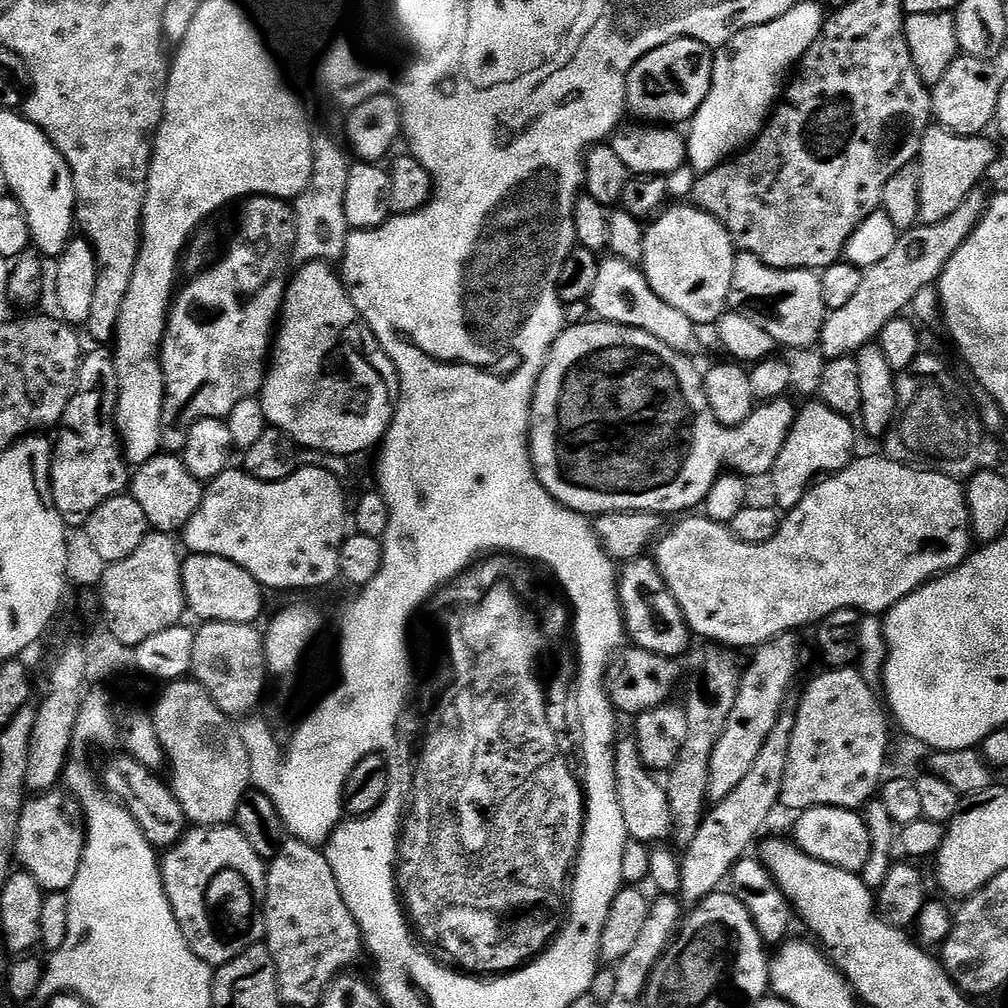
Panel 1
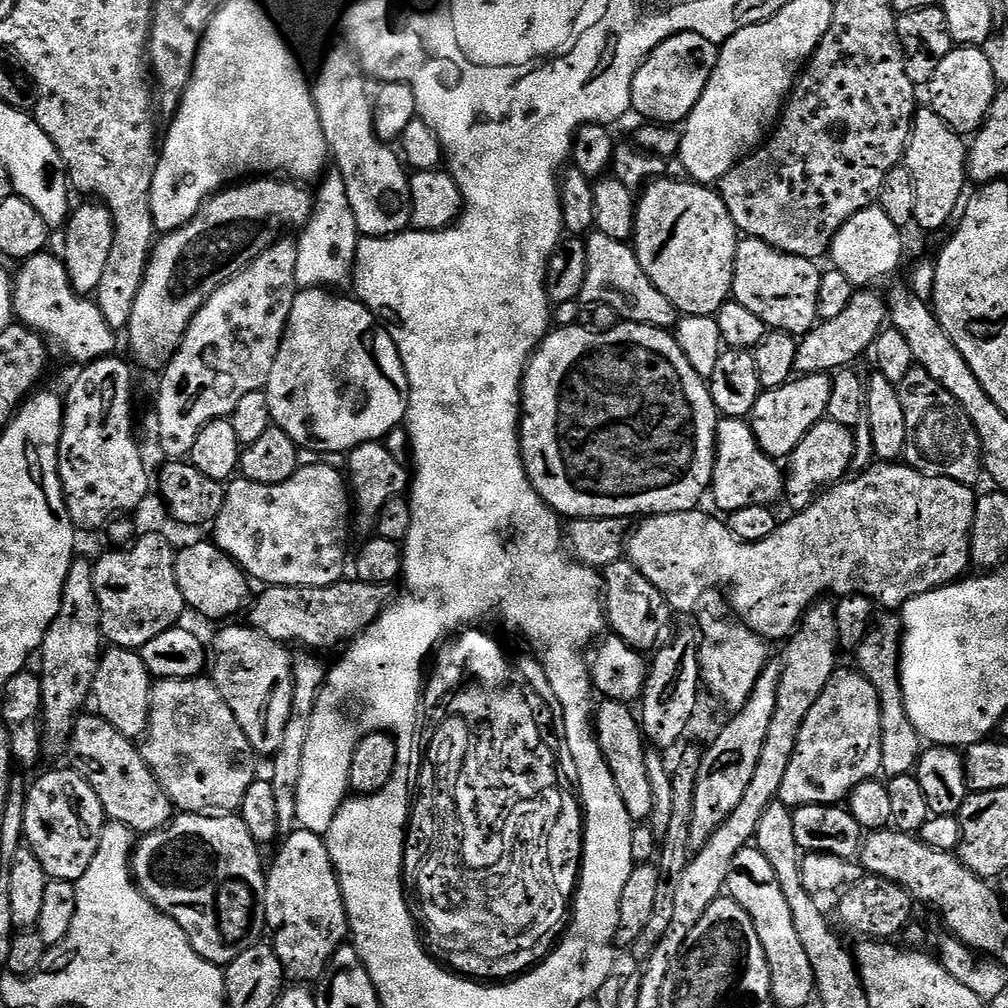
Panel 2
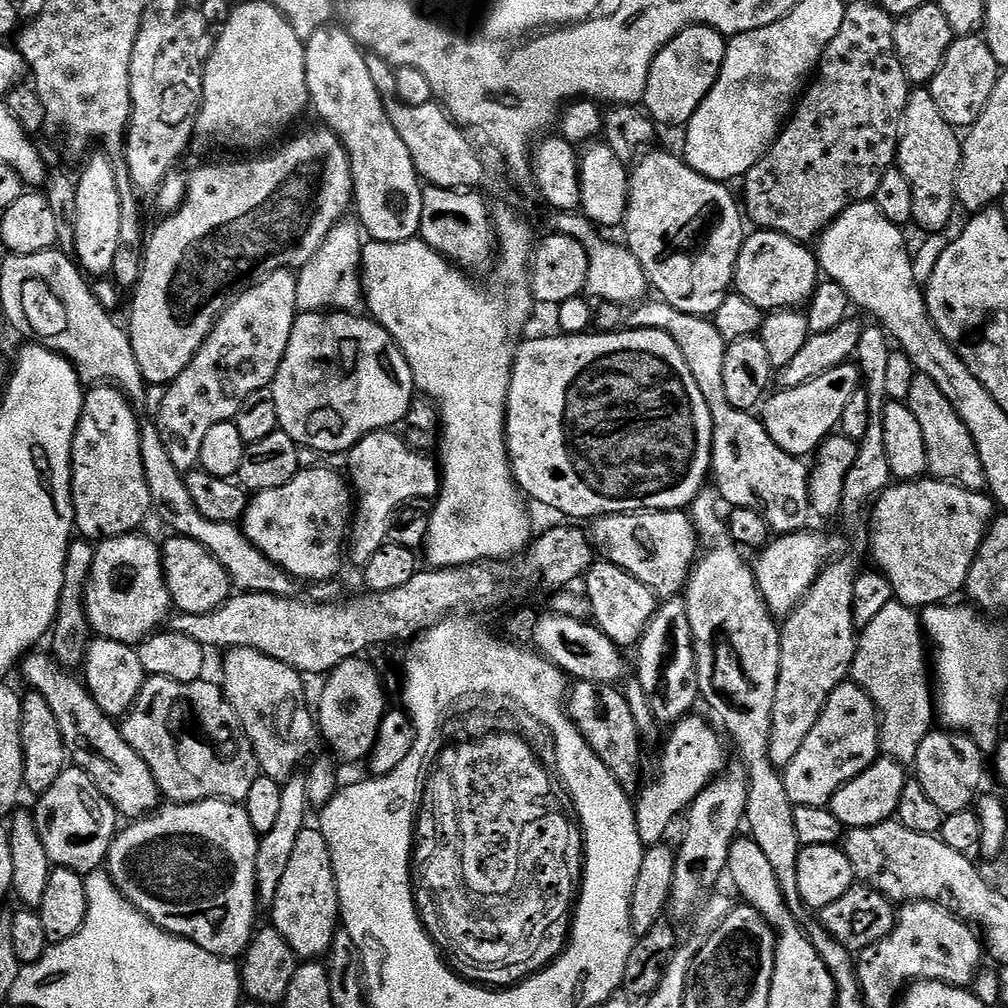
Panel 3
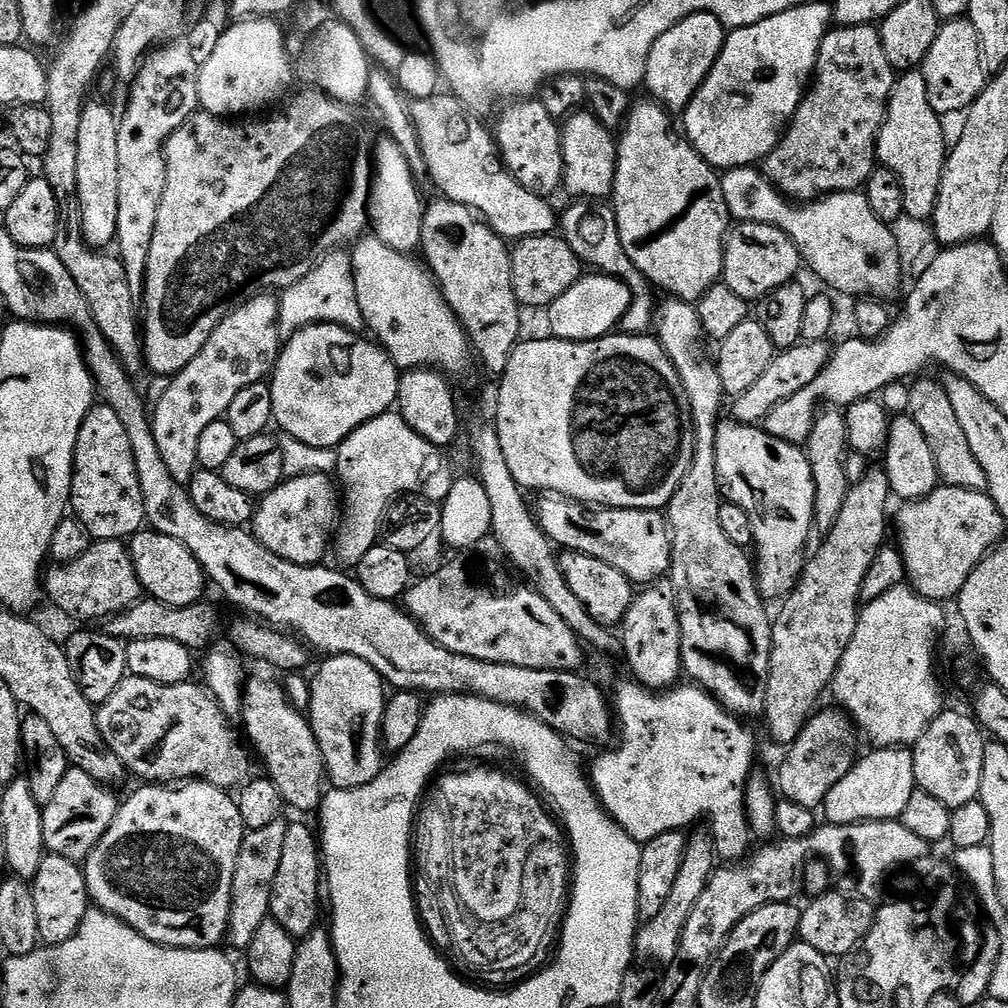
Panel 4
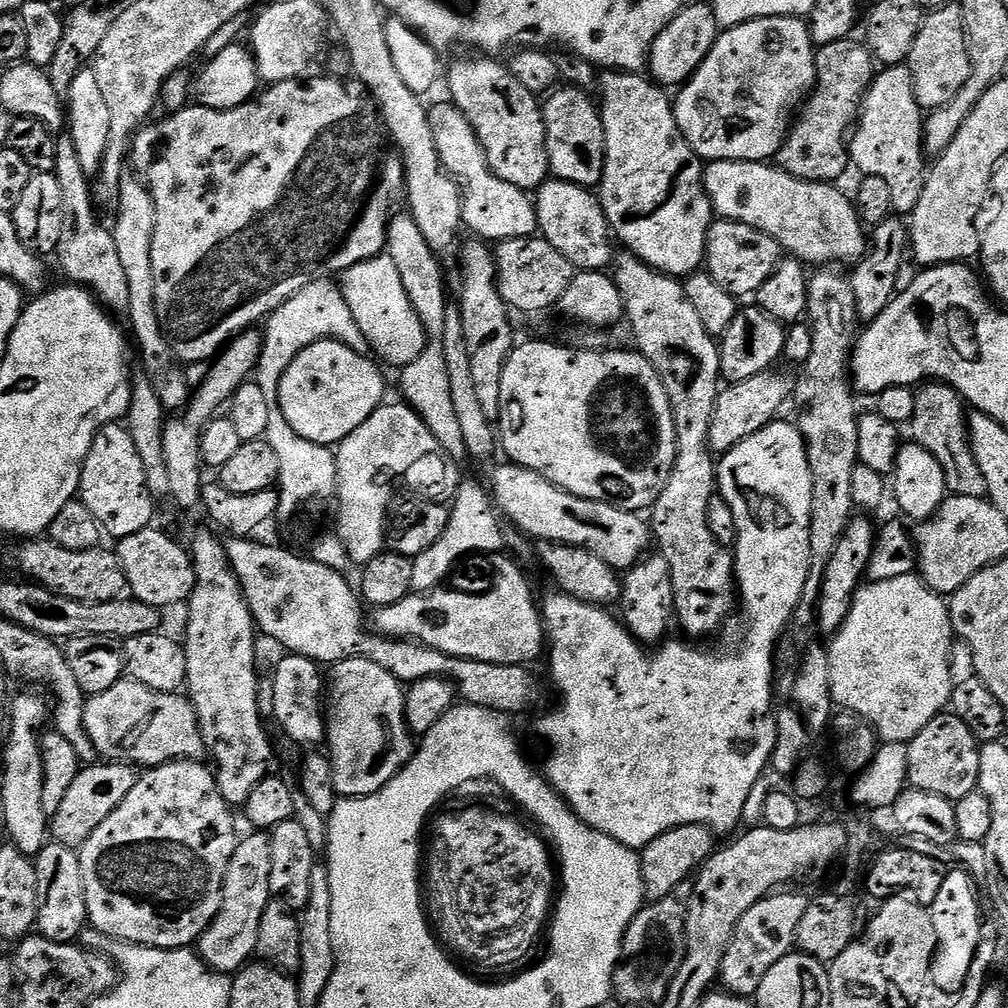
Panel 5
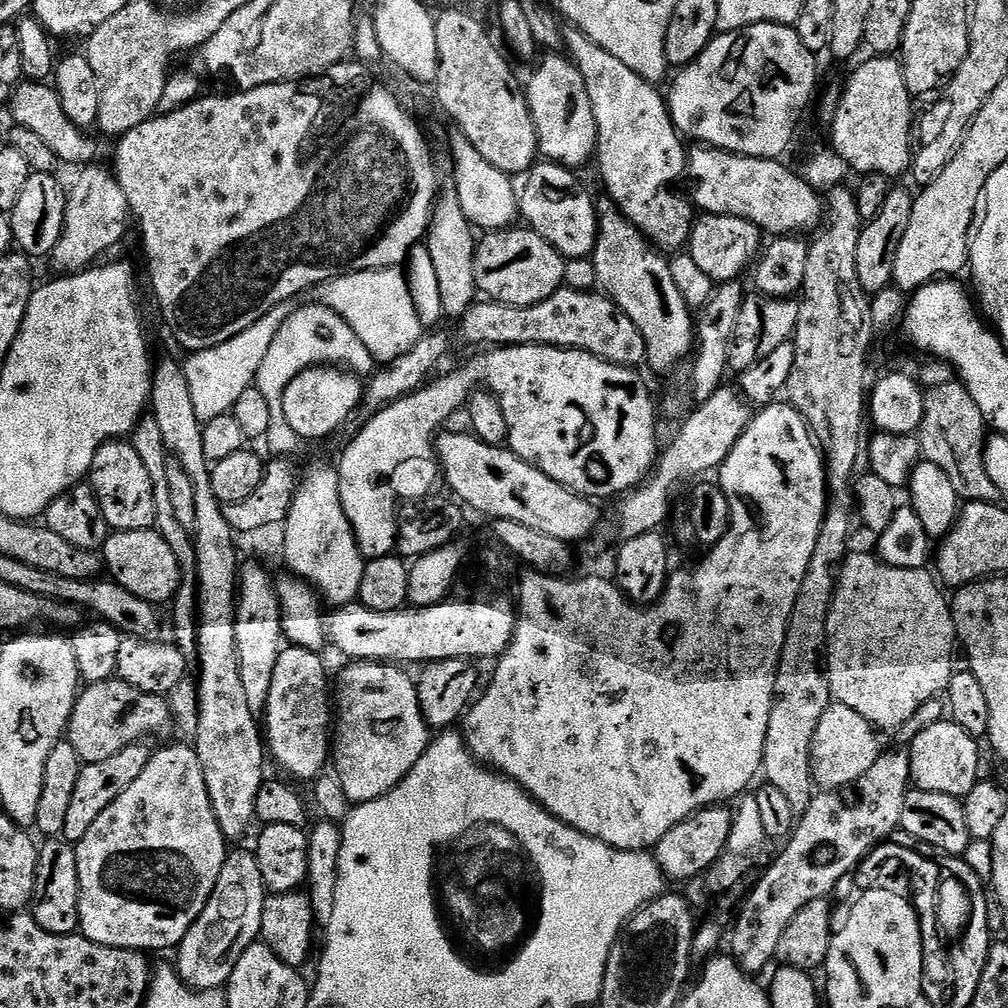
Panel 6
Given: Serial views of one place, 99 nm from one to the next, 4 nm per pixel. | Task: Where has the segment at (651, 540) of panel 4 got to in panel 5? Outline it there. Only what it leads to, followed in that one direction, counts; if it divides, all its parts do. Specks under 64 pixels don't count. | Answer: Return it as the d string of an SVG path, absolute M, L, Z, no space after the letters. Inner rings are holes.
M511 462L503 463L492 472L490 495L499 515L509 516L525 537L536 536L537 541L552 540L556 544L585 548L617 570L632 568L649 551L650 528L643 515L616 508L613 504L578 498L551 484L542 474Z

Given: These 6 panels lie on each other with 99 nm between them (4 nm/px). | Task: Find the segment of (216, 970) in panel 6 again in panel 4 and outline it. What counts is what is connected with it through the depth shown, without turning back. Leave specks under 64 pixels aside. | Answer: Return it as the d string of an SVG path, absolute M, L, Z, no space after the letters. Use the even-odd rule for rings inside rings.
M281 818L262 826L259 830L247 831L244 835L238 866L235 868L227 935L229 942L231 941L240 950L248 948L255 931L271 915L270 895L273 893L274 878L277 877L282 862L283 843L286 842L288 825L289 823Z

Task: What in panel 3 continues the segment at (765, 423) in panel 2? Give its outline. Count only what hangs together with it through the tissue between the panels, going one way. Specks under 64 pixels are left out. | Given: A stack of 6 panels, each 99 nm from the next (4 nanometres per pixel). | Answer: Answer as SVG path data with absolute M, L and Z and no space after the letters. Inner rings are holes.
M845 362L806 381L804 385L773 391L766 400L766 427L770 438L774 438L778 447L786 450L786 454L801 458L808 458L808 455L811 457L837 431L842 410L846 410L846 402L850 402L850 394L854 394L861 384L857 365Z

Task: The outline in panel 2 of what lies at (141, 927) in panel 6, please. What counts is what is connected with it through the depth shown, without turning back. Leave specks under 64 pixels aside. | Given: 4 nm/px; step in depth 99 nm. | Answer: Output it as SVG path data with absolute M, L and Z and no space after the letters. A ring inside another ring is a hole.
M180 814L173 819L167 828L159 828L157 832L149 832L139 837L132 853L132 875L136 882L136 887L144 893L144 896L160 912L165 912L186 934L190 946L202 958L206 958L212 964L227 966L234 962L240 954L247 950L250 945L257 943L261 939L260 935L265 935L266 925L264 923L264 891L266 890L266 864L260 861L261 849L258 847L255 838L246 830L246 822L236 814Z

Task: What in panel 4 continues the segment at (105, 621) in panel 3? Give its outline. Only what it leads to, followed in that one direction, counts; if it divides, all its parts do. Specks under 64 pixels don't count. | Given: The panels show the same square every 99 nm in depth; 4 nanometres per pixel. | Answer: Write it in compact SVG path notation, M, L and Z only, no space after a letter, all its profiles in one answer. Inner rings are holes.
M98 540L89 543L82 558L52 567L56 568L49 567L42 580L43 595L52 599L58 611L76 620L103 622L115 613L125 612L130 605L142 599L140 579L134 570L132 554L125 541Z

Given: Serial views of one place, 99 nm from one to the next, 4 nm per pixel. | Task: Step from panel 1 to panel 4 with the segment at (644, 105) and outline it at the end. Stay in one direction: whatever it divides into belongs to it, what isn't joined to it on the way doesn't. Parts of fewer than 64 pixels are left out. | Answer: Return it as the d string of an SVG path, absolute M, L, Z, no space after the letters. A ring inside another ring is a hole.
M693 12L682 18L682 22L670 26L670 30L666 30L666 34L654 42L648 55L643 83L643 87L648 88L647 95L665 109L676 114L683 113L710 74L724 45L725 35L724 23L709 12Z

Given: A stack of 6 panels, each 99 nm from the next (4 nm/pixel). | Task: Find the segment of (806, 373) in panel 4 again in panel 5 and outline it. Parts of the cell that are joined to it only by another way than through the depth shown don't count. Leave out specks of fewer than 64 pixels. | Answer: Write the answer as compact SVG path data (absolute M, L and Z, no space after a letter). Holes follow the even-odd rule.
M769 370L762 374L754 374L754 378L746 378L737 384L728 384L721 387L720 393L716 396L714 414L710 422L710 434L708 442L712 445L712 451L716 454L728 452L738 442L750 438L750 434L758 434L771 424L776 412L784 404L784 399L791 397L794 392L793 377L783 376L777 370Z

